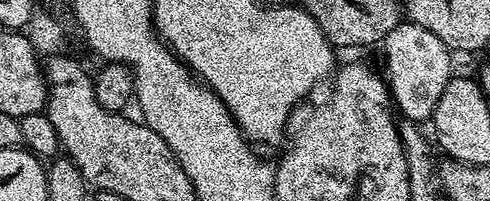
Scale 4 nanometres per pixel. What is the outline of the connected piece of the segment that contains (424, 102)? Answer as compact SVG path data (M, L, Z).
M408 19L402 20L400 25L396 25L388 33L384 39L383 48L385 48L383 73L387 78L391 101L396 112L407 121L428 122L433 116L435 107L439 107L439 99L447 87L449 78L454 76L454 54L445 46L443 39L439 39L439 35L431 35L431 31L427 31L427 27L419 27L414 21Z

